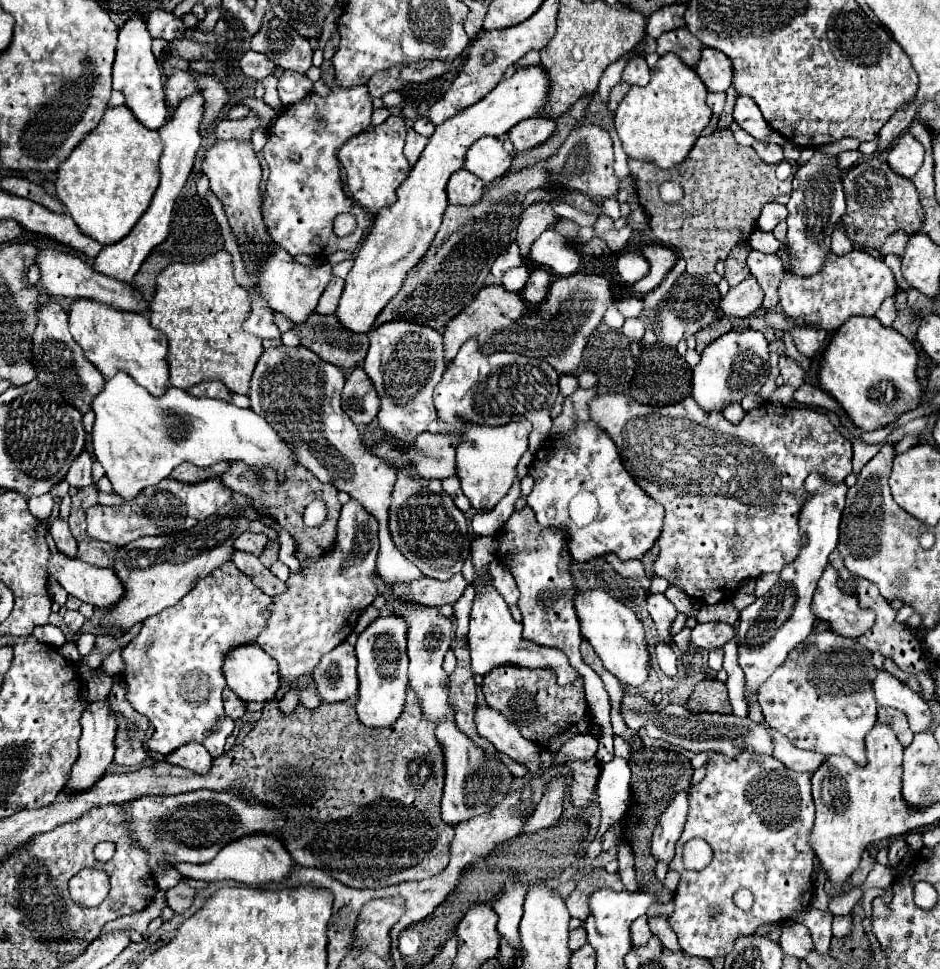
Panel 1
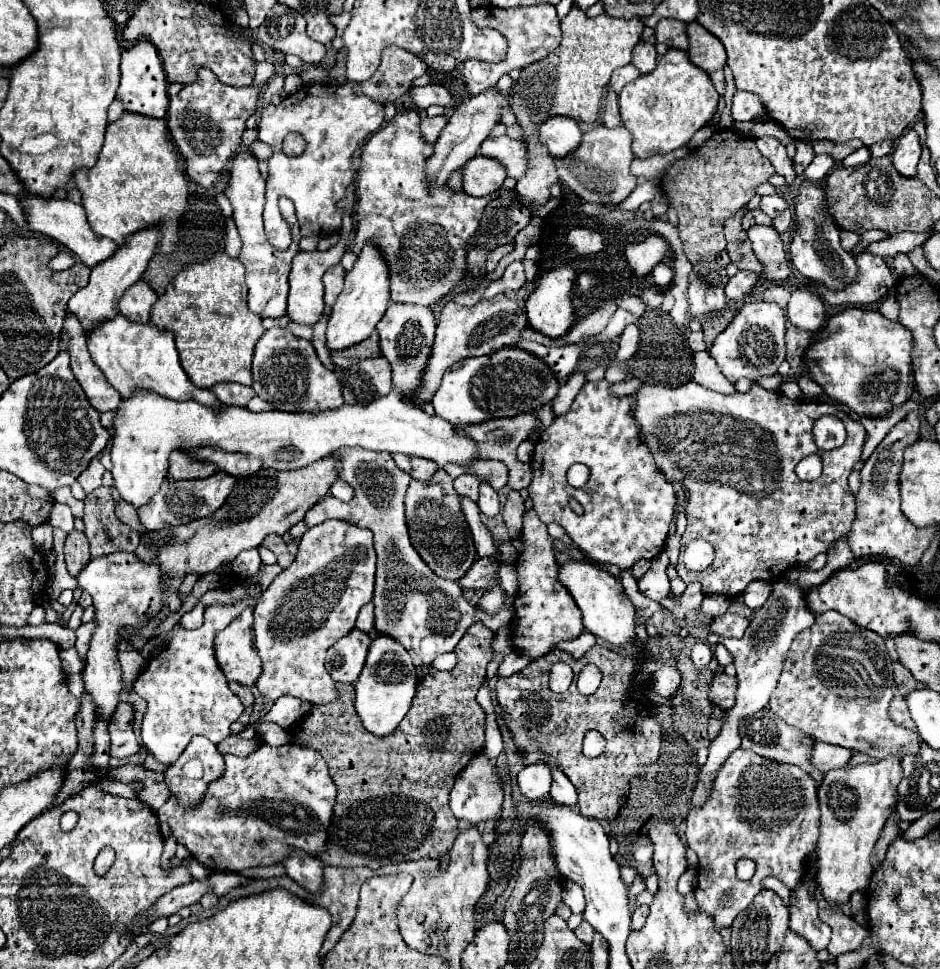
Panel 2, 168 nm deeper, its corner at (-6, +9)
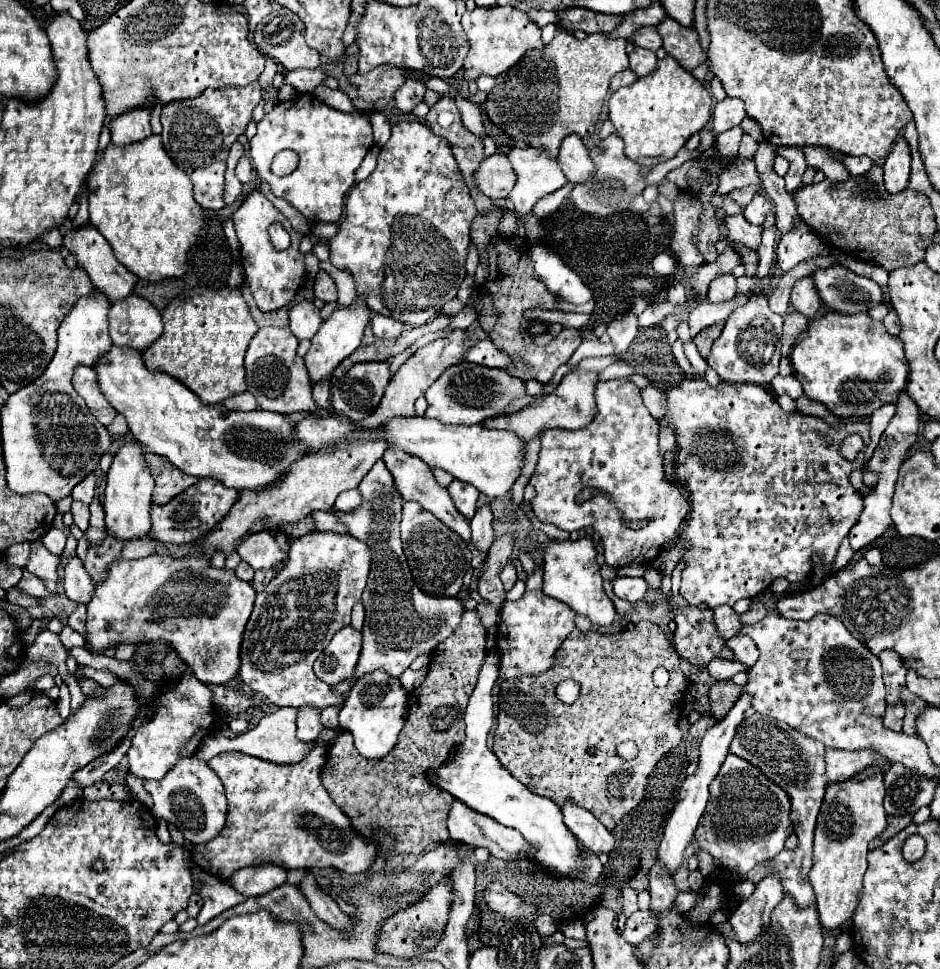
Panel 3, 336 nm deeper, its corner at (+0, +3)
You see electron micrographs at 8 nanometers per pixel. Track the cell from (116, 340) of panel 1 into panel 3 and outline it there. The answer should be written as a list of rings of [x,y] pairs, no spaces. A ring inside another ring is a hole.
[[[111,347],[111,351],[99,359],[95,365],[99,373],[99,387],[107,401],[117,409],[117,413],[125,415],[133,437],[147,447],[147,451],[167,457],[177,469],[189,473],[193,477],[211,477],[221,481],[227,487],[243,489],[267,489],[275,477],[283,477],[293,461],[307,455],[307,445],[299,445],[295,441],[293,429],[295,425],[279,413],[255,409],[249,413],[231,411],[225,405],[203,405],[201,399],[189,391],[181,381],[173,379],[167,373],[149,371],[143,363],[143,357],[137,349],[131,347]]]

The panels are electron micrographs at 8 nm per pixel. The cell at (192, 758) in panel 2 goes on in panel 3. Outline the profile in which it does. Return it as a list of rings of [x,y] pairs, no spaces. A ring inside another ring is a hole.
[[[185,757],[163,779],[145,781],[143,787],[151,793],[155,801],[153,805],[155,817],[173,823],[183,833],[185,849],[191,849],[191,845],[211,841],[223,829],[227,817],[225,791],[217,773],[205,761],[195,757]]]

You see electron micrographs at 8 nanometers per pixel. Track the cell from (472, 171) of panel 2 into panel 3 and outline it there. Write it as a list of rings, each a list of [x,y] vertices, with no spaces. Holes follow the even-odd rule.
[[[493,153],[491,157],[487,157],[475,173],[475,183],[491,199],[507,197],[515,187],[515,171],[511,169],[507,155]]]

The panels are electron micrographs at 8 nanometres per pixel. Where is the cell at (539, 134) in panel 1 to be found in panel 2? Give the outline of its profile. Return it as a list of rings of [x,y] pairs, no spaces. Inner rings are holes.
[[[551,117],[537,125],[537,137],[553,157],[565,157],[581,143],[581,129],[575,125],[575,119]]]

